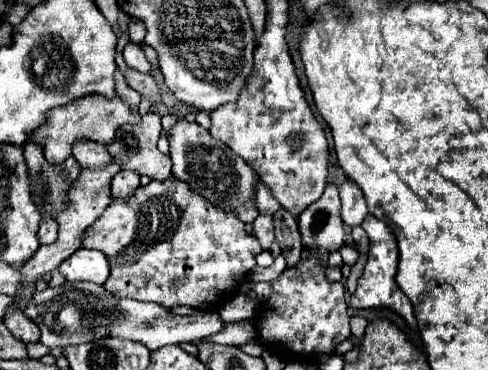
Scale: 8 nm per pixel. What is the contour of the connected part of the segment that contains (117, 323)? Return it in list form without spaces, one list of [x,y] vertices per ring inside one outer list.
[[[65,282],[57,288],[45,288],[41,292],[35,292],[33,300],[29,300],[23,314],[39,326],[41,342],[49,348],[65,348],[71,344],[83,344],[107,336],[117,336],[143,342],[149,350],[159,350],[167,344],[201,340],[225,328],[225,322],[221,320],[219,312],[193,312],[191,316],[175,316],[171,314],[171,310],[159,304],[117,298],[103,286],[89,282]]]

